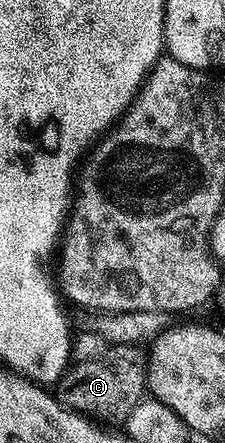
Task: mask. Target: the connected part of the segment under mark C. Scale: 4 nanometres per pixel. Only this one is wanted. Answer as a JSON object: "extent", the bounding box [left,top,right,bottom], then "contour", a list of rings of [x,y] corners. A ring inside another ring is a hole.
{"extent":[54,344,149,426],"contour":[[[113,344],[100,357],[73,363],[60,377],[54,392],[60,403],[73,412],[90,414],[91,419],[97,422],[116,426],[128,417],[130,410],[134,410],[140,400],[145,399],[149,363],[143,347]]]}

